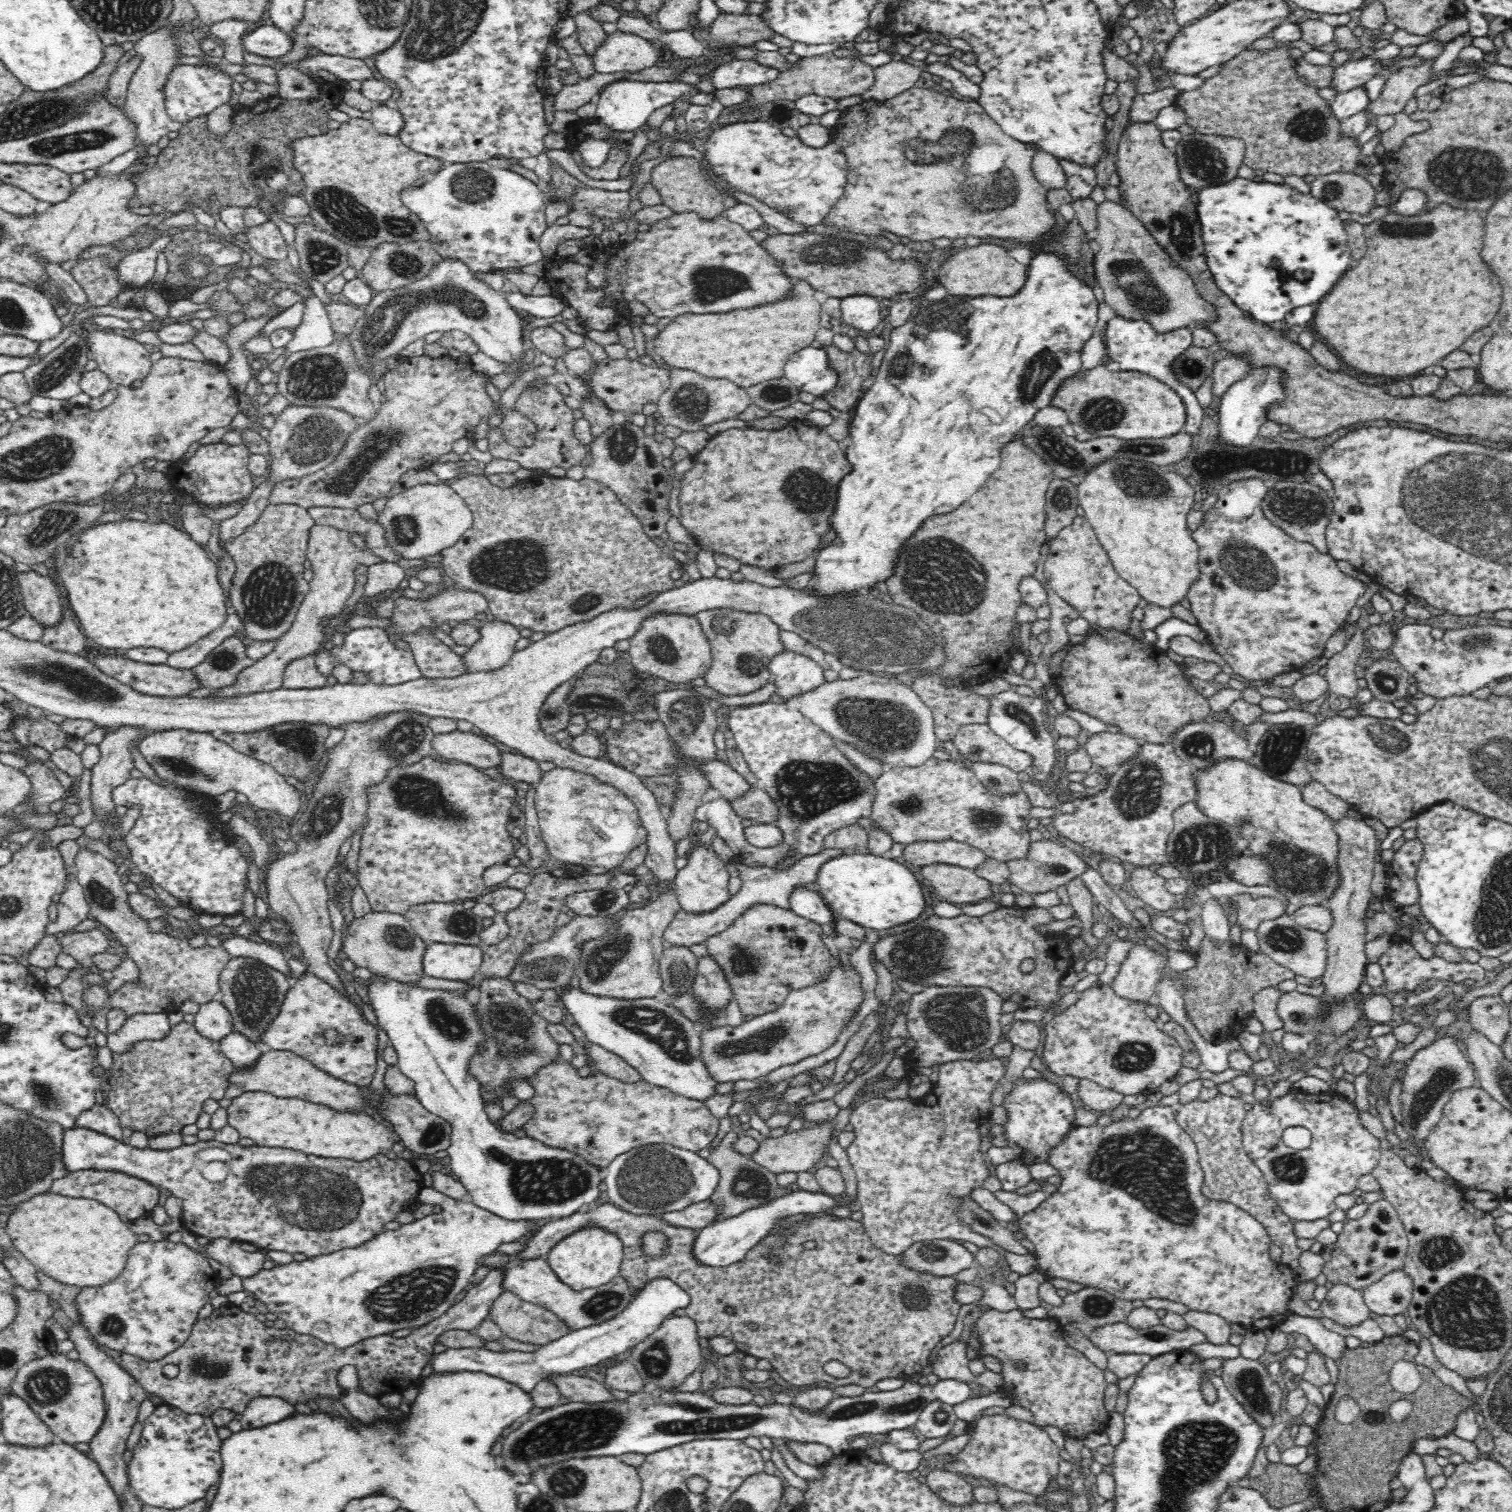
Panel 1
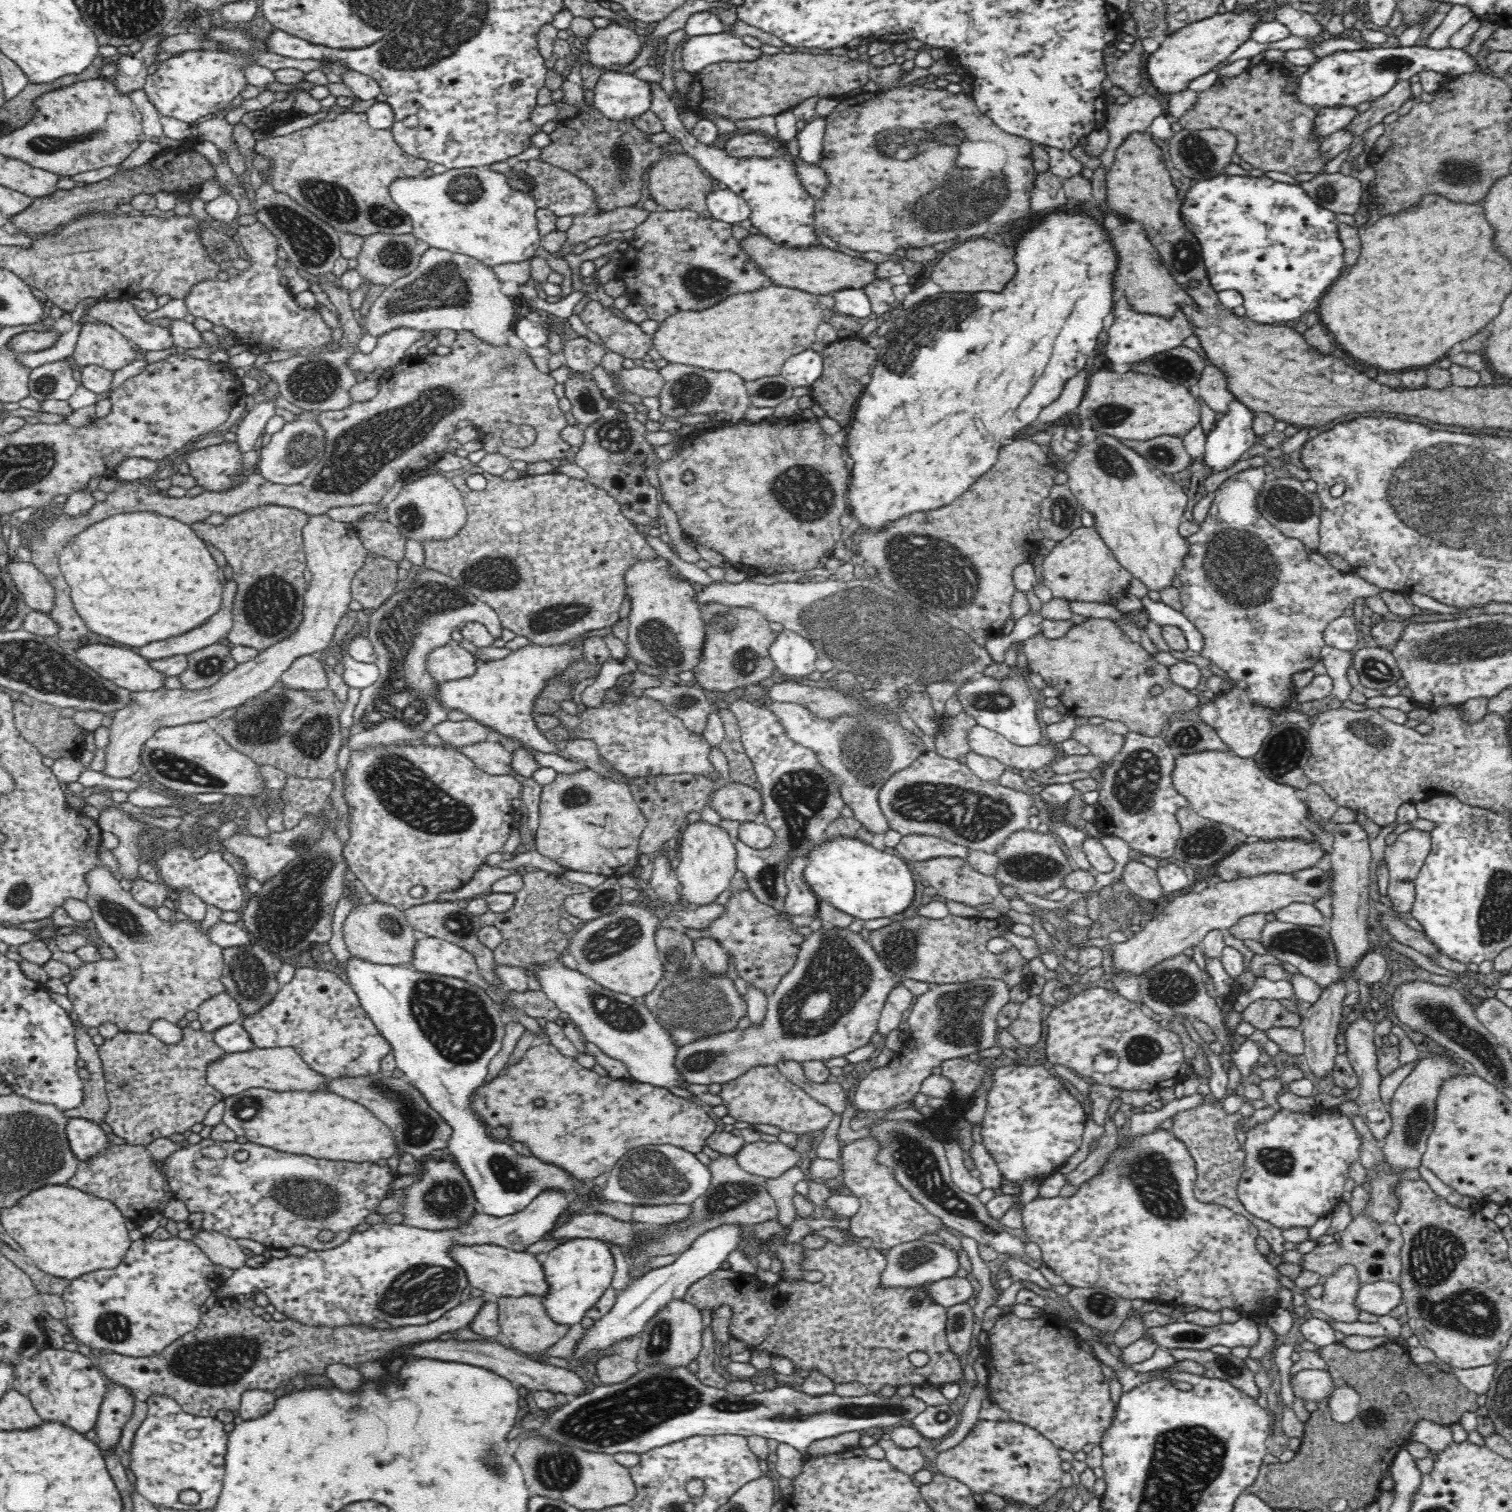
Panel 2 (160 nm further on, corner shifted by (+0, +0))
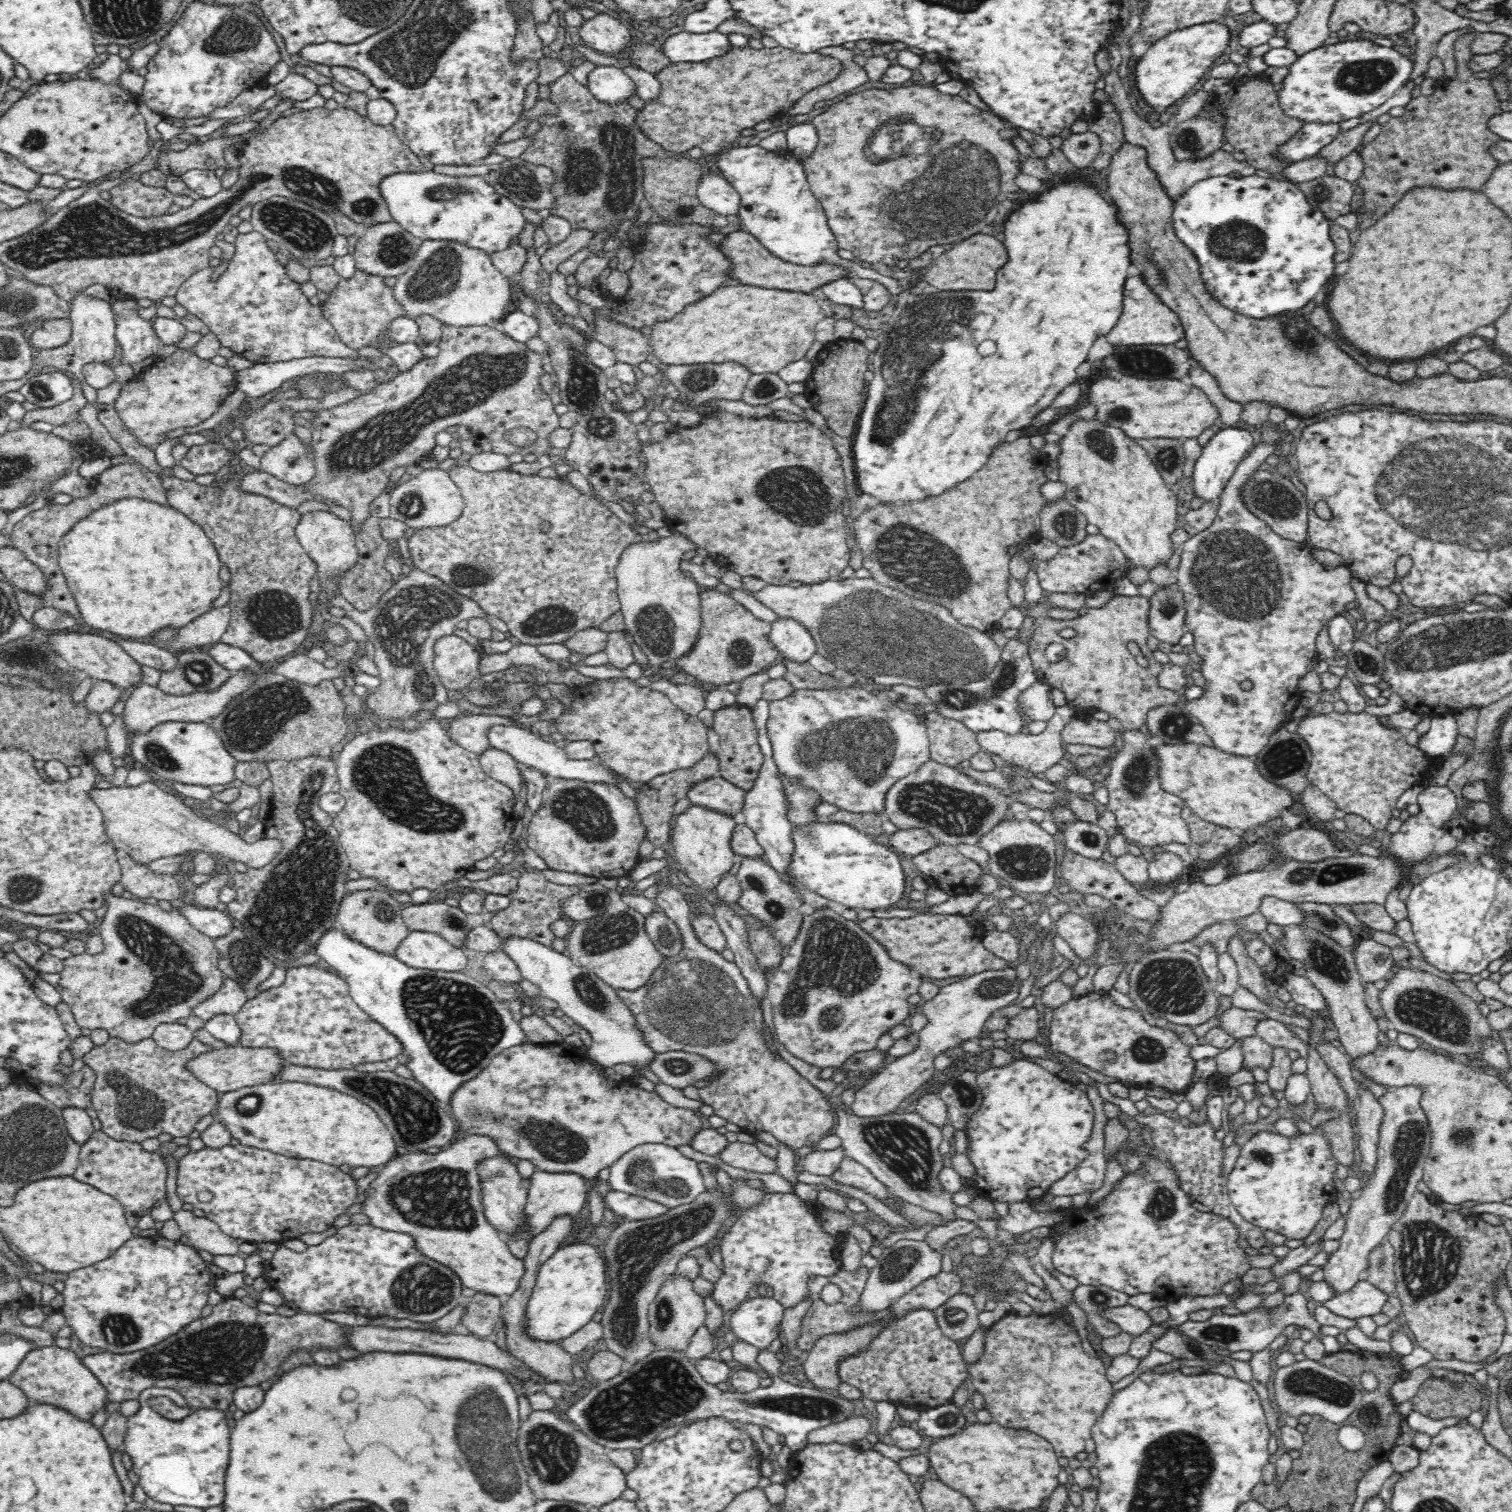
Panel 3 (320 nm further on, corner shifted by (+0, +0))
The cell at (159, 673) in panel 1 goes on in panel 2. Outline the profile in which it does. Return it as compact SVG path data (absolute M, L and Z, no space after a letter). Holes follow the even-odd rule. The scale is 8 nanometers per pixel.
M86 644L78 647L73 652L83 664L86 664L93 672L96 672L101 678L124 688L130 692L154 691L164 687L165 676L151 668L140 654L132 652L128 647L118 648L106 644Z

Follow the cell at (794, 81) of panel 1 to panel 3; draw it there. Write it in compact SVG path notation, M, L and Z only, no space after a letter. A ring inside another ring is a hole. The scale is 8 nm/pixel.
M730 46L728 52L724 52L722 56L712 56L704 62L670 62L668 66L664 66L662 70L654 72L656 80L660 81L660 94L654 98L654 100L644 100L644 106L642 108L636 108L636 126L640 128L650 140L656 142L663 152L668 151L672 155L683 156L692 148L702 149L703 157L710 157L716 154L721 154L722 150L732 145L734 141L741 136L741 132L744 128L753 128L756 124L760 124L763 120L774 120L786 114L787 110L796 104L799 98L802 98L806 92L810 92L812 88L816 86L822 86L822 84L837 82L838 72L840 72L840 60L837 58L820 54L818 51L809 54L799 53L784 47L776 46L774 48L751 48L749 46L736 47Z

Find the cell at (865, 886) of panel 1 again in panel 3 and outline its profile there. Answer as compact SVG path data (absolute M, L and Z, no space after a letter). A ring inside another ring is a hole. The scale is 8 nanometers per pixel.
M812 820L793 826L794 852L788 877L808 890L833 900L841 908L878 911L896 904L904 892L904 870L891 847L872 841L871 836L850 824Z

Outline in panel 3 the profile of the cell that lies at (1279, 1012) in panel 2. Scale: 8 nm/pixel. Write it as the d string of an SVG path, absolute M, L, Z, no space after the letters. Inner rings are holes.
M1229 1007L1219 1014L1218 1028L1236 1040L1240 1040L1254 1035L1256 1022L1262 1018L1266 1016L1260 1012Z

